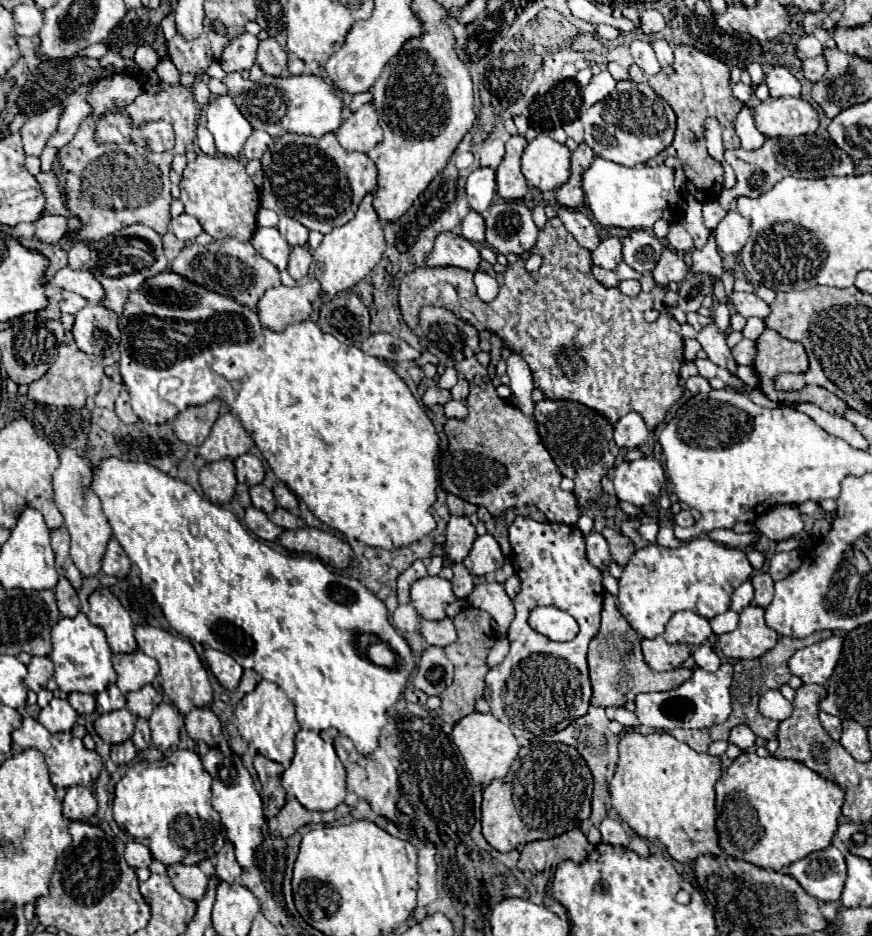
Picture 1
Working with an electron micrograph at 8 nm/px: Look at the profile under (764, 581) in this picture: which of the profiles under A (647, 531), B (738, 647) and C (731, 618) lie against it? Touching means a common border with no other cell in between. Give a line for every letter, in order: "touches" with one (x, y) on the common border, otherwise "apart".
A: apart
B: touches (758, 605)
C: apart

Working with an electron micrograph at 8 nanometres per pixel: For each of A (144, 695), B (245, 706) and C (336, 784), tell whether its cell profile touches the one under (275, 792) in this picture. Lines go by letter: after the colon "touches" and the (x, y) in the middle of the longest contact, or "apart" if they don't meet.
A: apart
B: touches (270, 759)
C: touches (282, 785)

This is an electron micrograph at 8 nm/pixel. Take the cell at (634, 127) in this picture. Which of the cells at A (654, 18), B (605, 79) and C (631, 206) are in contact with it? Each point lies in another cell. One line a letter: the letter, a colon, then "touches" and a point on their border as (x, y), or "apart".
A: apart
B: touches (603, 98)
C: touches (619, 163)

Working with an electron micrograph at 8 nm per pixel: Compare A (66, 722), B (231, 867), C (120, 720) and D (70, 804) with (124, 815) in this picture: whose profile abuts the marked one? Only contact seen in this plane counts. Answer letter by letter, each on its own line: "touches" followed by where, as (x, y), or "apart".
A: apart
B: touches (219, 850)
C: apart
D: apart

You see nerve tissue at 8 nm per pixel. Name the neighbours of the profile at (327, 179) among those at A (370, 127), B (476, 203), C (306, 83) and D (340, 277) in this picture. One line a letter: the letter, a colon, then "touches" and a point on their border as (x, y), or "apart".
A: touches (345, 148)
B: apart
C: touches (306, 134)
D: touches (352, 217)

